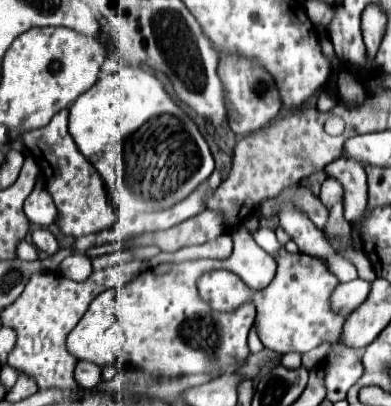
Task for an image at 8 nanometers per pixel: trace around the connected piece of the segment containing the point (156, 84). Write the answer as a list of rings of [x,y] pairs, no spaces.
[[[123,65],[117,73],[101,75],[97,83],[79,95],[79,99],[69,107],[69,133],[79,151],[103,177],[111,201],[117,207],[123,205],[125,197],[139,195],[153,203],[153,209],[169,209],[197,189],[197,185],[203,183],[215,169],[209,145],[195,121],[171,99],[157,73],[145,65]]]

